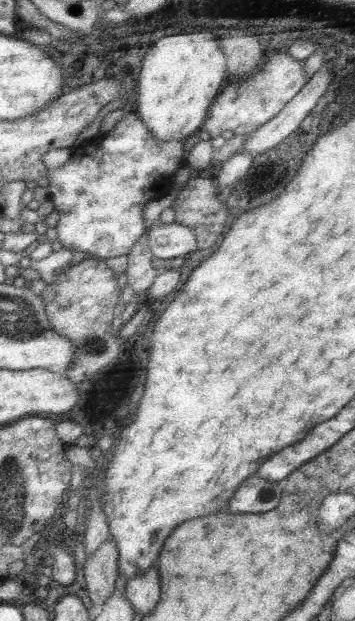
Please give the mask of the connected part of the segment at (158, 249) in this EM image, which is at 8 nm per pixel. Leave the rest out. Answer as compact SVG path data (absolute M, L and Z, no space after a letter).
M157 221L149 225L146 232L149 250L155 258L183 258L188 252L196 250L193 231L184 224L175 221L165 224Z

